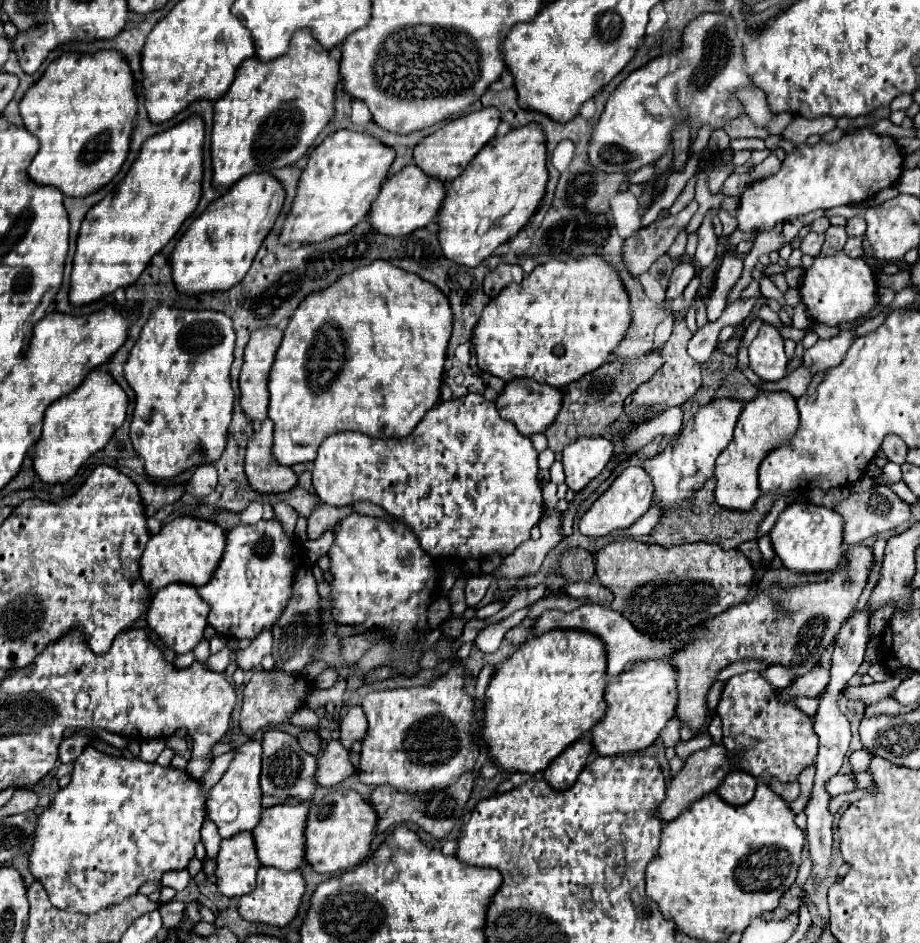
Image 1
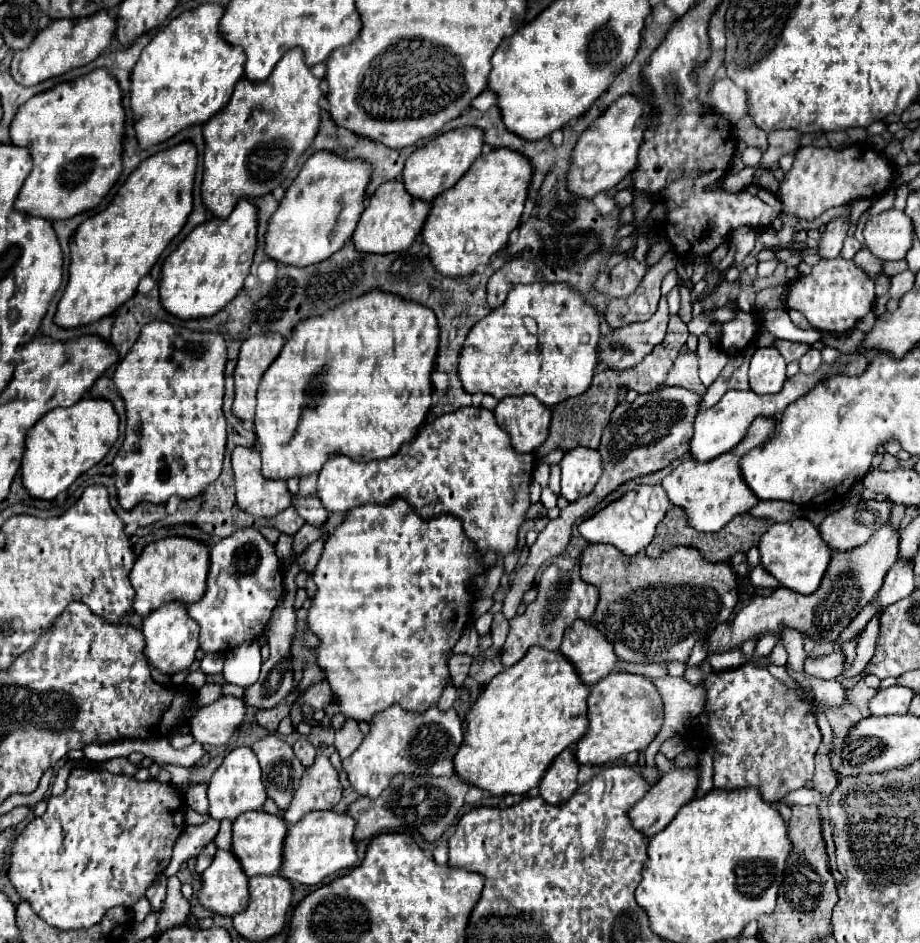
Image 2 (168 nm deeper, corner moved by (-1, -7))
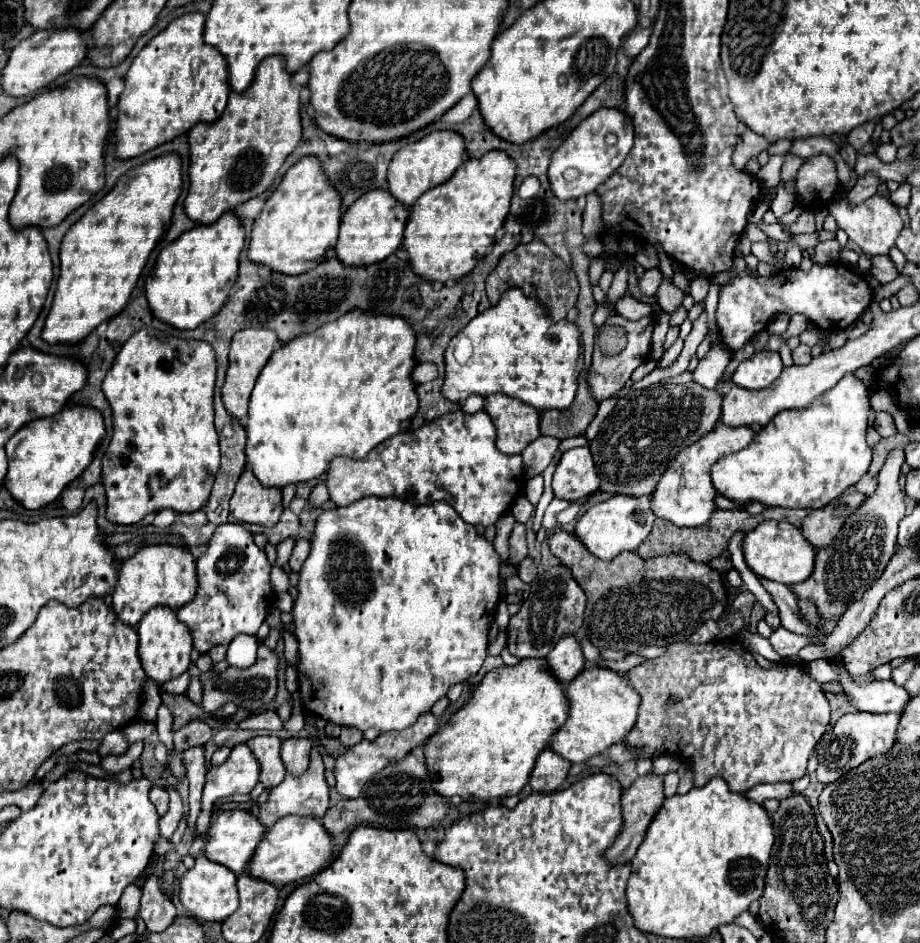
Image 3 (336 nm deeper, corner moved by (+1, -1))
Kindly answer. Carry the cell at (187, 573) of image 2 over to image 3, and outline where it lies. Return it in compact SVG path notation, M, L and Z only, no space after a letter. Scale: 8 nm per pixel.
M151 544L143 546L135 556L125 560L119 568L119 582L113 592L113 610L125 624L135 626L153 606L163 604L181 608L197 594L197 562L195 556L181 546Z

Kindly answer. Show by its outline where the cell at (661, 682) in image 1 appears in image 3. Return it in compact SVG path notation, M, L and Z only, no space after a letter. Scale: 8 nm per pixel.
M585 668L567 688L565 696L569 698L569 720L561 730L551 738L549 746L561 754L571 764L583 764L595 754L607 752L613 744L625 740L637 722L637 712L641 698L637 690L625 680L625 674L619 674L609 668Z

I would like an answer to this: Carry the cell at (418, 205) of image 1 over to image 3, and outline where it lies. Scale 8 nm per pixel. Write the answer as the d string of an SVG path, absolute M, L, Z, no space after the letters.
M373 188L373 192L365 192L365 196L361 196L343 214L339 242L335 246L337 258L349 266L359 266L359 264L367 266L385 260L401 246L407 218L409 218L409 208L405 208L405 204L397 204L397 200L389 196L389 190Z

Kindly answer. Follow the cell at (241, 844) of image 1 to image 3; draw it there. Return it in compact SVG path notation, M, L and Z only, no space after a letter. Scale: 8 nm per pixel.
M199 856L195 860L195 866L185 872L179 884L179 896L183 906L201 922L207 920L225 920L237 910L239 896L237 896L237 876L235 872L229 872L229 868L211 862L207 856Z

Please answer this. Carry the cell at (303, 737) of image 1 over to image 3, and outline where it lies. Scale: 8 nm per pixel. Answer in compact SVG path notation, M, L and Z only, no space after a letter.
M287 738L281 746L281 758L285 762L285 768L289 774L303 774L309 766L309 752L311 752L311 740L309 738Z

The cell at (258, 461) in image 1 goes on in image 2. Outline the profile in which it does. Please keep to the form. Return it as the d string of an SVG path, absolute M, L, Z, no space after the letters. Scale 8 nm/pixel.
M235 448L233 450L233 472L235 472L235 488L237 488L237 506L239 510L251 514L251 516L257 516L257 518L273 518L277 516L279 512L283 512L285 508L291 506L293 502L293 496L289 494L287 490L287 484L285 482L271 482L267 478L263 478L259 474L259 452L257 448Z

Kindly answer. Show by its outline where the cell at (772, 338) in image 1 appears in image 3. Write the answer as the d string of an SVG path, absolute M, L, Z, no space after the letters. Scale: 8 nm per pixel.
M755 352L751 358L743 360L733 372L733 382L747 390L761 390L773 384L777 376L781 376L783 362L779 352Z

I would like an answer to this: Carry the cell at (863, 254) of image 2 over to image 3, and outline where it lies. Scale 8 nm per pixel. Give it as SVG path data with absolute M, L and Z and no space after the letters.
M871 256L871 276L877 278L881 284L887 284L899 276L889 256Z

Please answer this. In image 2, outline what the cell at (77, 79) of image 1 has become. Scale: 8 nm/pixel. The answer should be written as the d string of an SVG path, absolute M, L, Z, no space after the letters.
M97 68L73 82L61 82L19 106L15 118L9 124L9 138L13 146L23 146L29 150L33 158L33 170L15 200L17 210L55 222L95 208L121 174L123 126L125 112L121 106L121 90L117 80L111 78L105 68Z

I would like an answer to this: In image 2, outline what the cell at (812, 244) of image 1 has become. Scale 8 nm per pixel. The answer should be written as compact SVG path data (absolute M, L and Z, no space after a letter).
M847 214L847 216L833 218L833 220L827 224L825 232L821 234L821 244L819 244L819 256L821 256L821 258L837 258L837 256L839 256L849 226L851 226L849 214Z

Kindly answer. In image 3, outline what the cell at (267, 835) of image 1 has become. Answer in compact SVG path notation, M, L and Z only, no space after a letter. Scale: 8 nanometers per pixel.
M225 808L209 828L209 844L205 848L205 856L217 864L227 866L235 874L243 874L251 864L257 842L261 842L261 838L265 836L265 830L267 826L263 826L261 820L257 820L257 816L253 816L251 812L241 808Z

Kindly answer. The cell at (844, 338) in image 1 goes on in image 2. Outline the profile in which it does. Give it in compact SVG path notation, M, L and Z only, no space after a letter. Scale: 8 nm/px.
M811 348L799 362L801 362L801 372L803 374L813 374L821 366L821 362L823 362L821 360L821 352L817 348Z

